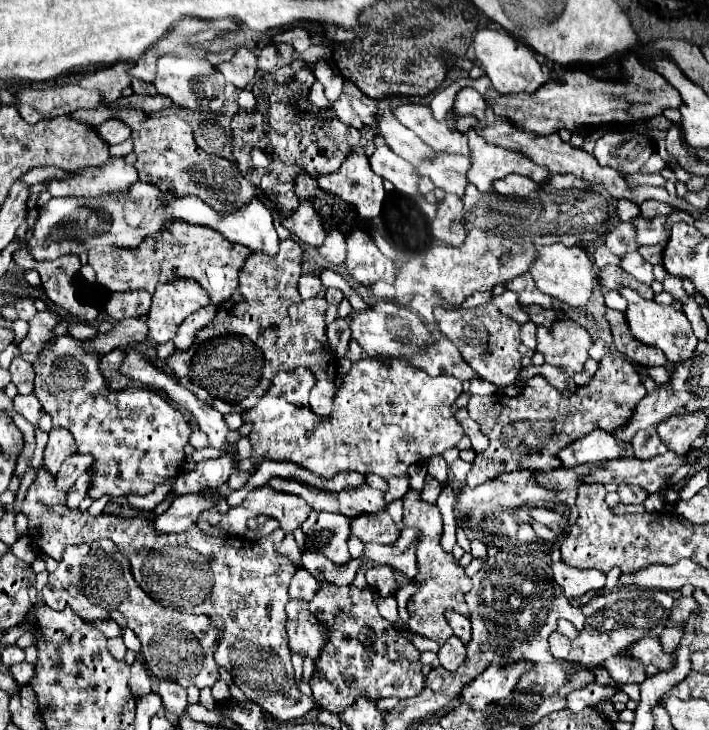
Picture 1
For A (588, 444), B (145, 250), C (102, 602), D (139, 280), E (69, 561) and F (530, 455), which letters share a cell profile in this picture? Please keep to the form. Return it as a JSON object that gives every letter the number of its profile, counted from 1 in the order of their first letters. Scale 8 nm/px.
{"A":1,"B":2,"C":3,"D":2,"E":3,"F":4}

